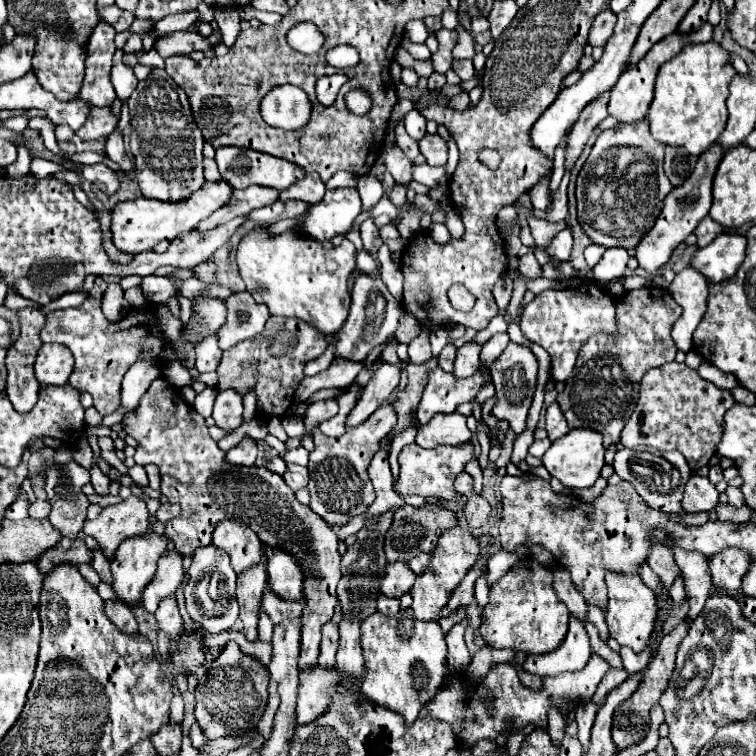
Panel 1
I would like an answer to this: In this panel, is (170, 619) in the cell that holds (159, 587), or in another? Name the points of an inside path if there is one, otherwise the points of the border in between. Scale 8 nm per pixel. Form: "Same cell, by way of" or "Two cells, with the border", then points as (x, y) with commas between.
Two cells, with the border (154, 614), (156, 613), (156, 610), (159, 608), (160, 602), (164, 600), (164, 598), (168, 598), (168, 596), (174, 594)

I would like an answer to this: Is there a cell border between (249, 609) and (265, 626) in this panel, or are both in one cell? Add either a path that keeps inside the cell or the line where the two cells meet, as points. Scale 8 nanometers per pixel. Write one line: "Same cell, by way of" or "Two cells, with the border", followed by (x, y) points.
Two cells, with the border (259, 640), (258, 622), (260, 616), (260, 609), (262, 608)

